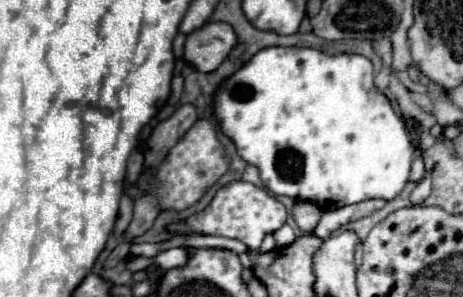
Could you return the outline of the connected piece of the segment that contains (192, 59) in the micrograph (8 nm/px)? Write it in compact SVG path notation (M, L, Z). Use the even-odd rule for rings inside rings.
M207 23L187 35L183 59L197 71L209 73L221 65L235 43L237 37L229 23Z

